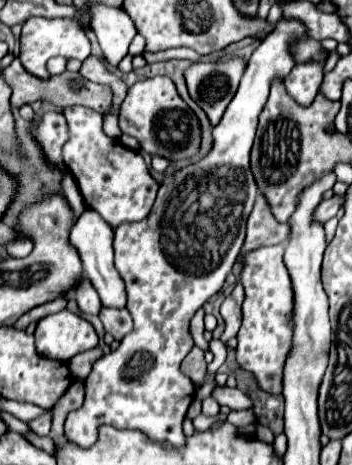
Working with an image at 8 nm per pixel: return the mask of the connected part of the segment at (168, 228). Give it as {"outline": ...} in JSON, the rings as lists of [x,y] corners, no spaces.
{"outline":[[[282,18],[280,24],[276,26],[276,32],[268,34],[268,38],[264,38],[260,46],[254,50],[254,54],[250,56],[248,68],[242,76],[234,100],[226,108],[220,124],[214,126],[212,130],[210,152],[202,160],[182,170],[176,170],[172,176],[164,178],[148,218],[144,218],[142,222],[124,222],[116,228],[114,266],[126,286],[126,300],[128,300],[126,310],[134,320],[134,328],[130,334],[122,338],[120,346],[114,352],[102,356],[94,364],[90,376],[84,382],[86,400],[82,408],[70,412],[66,418],[64,424],[66,436],[78,446],[82,448],[92,446],[98,438],[100,424],[110,424],[114,428],[142,430],[152,440],[170,442],[172,446],[184,446],[186,438],[182,432],[182,420],[194,398],[194,384],[188,376],[180,372],[180,362],[194,346],[194,340],[188,330],[190,318],[208,298],[220,292],[242,248],[246,220],[252,212],[254,198],[258,192],[254,176],[250,172],[250,148],[258,126],[258,114],[262,112],[268,100],[268,90],[272,80],[276,76],[286,78],[288,72],[294,68],[294,60],[288,52],[288,46],[298,36],[306,36],[304,26],[298,20]]]}

